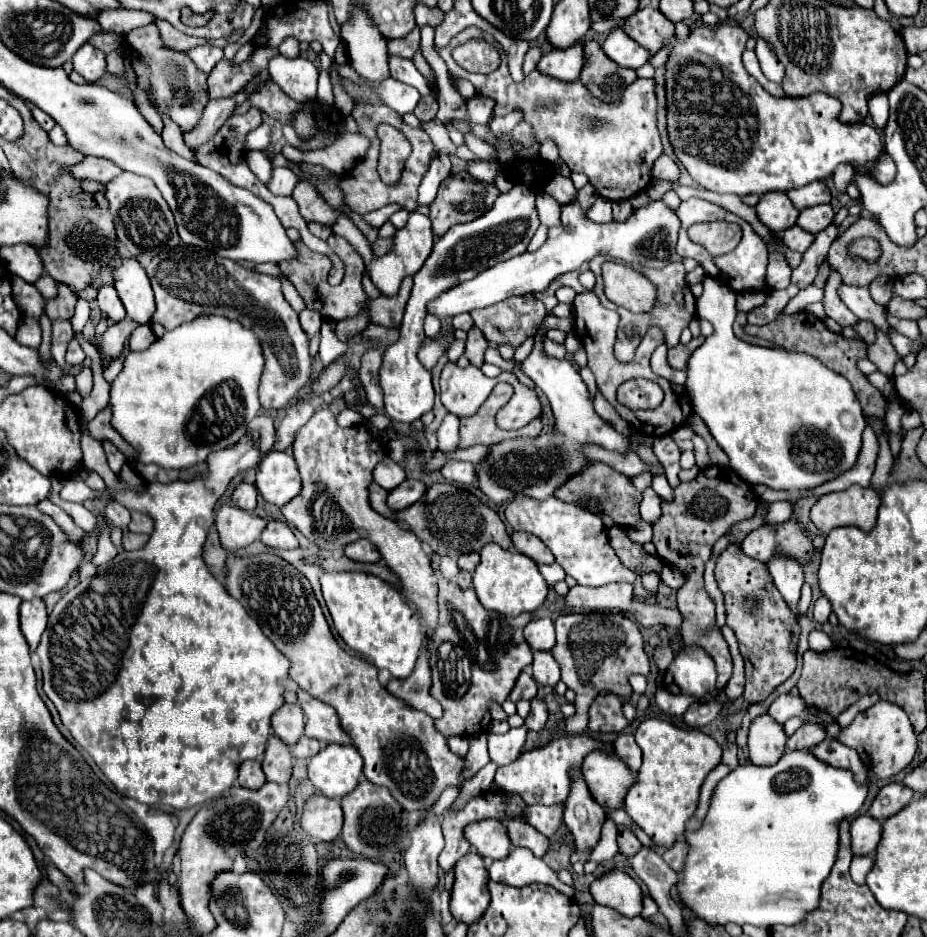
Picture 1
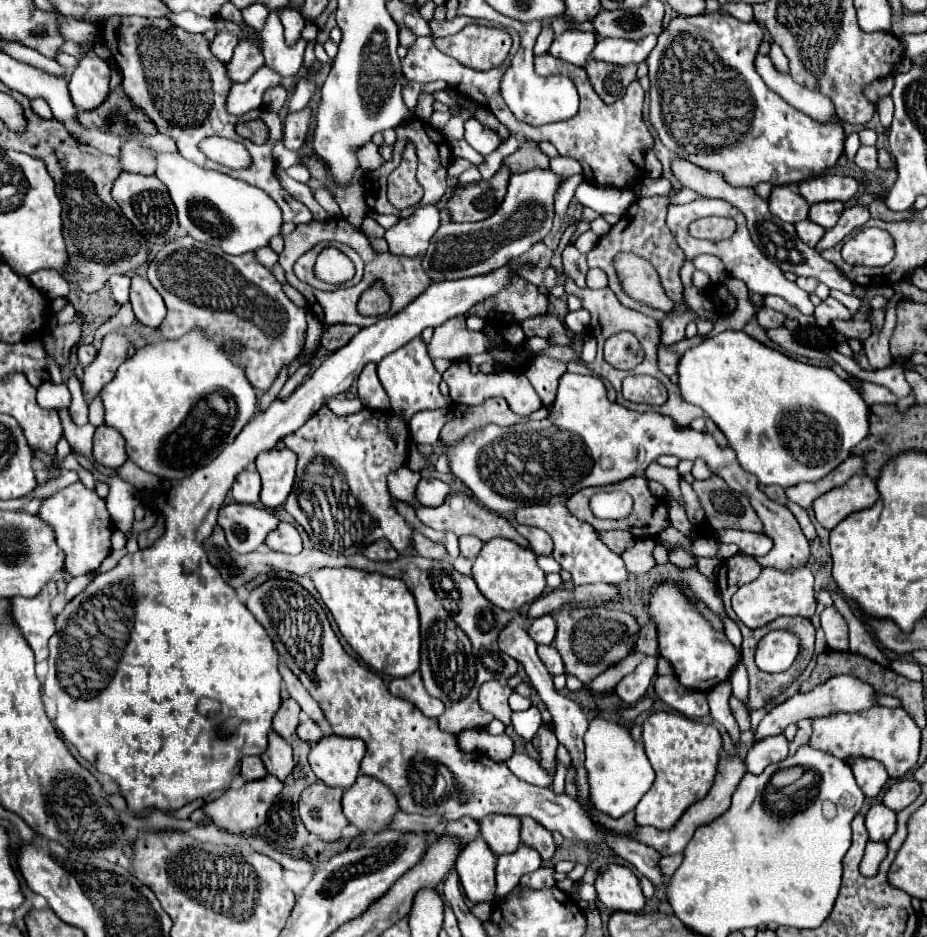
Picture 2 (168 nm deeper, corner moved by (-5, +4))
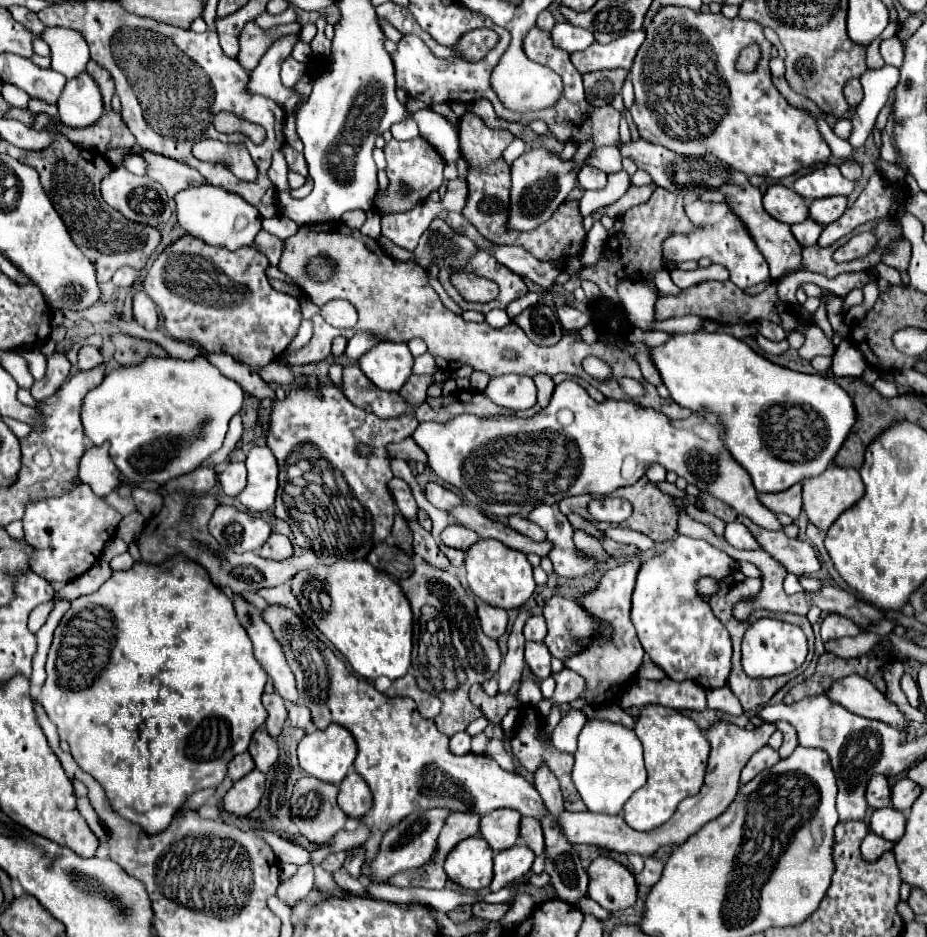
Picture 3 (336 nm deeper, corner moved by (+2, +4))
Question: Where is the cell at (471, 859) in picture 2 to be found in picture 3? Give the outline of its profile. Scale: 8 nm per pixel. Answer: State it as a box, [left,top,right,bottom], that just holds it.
[444,836,492,890]

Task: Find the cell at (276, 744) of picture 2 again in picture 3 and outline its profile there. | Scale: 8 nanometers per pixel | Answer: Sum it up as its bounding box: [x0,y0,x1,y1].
[248,728,278,772]

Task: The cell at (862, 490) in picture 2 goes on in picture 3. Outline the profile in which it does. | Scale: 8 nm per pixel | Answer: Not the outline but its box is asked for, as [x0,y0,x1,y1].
[802,464,864,530]

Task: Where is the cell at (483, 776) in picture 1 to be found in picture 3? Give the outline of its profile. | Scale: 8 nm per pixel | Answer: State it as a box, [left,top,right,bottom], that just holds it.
[332,824,368,852]

